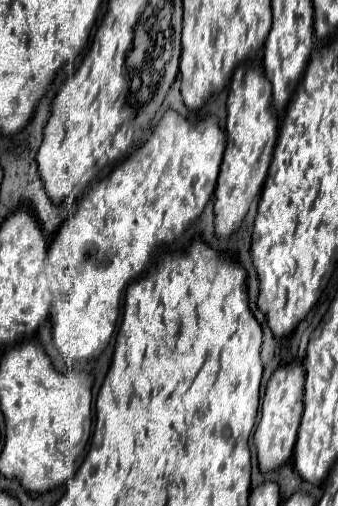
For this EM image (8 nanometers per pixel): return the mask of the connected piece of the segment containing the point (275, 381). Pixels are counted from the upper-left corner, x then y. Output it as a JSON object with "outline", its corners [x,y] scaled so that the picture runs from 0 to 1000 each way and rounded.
{"outline":[[[855,717],[825,725],[790,757],[790,777],[778,789],[778,828],[766,832],[749,860],[749,872],[760,879],[766,927],[778,935],[825,927],[867,895],[885,832],[896,820],[896,761],[902,761],[902,733],[885,717]]]}

